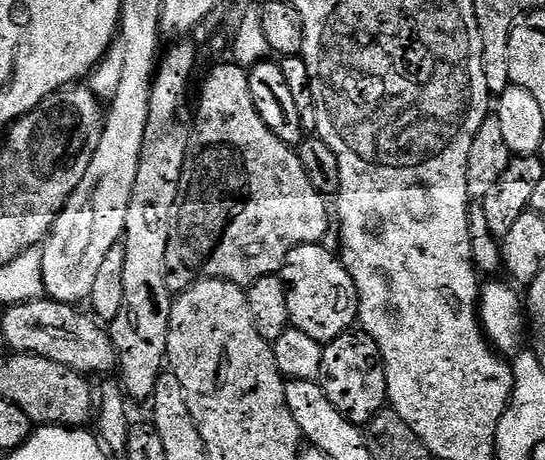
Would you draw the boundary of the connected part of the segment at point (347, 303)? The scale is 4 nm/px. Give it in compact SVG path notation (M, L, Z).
M321 243L291 249L281 265L279 278L285 285L289 322L315 342L326 345L348 332L355 323L355 292L340 258Z

